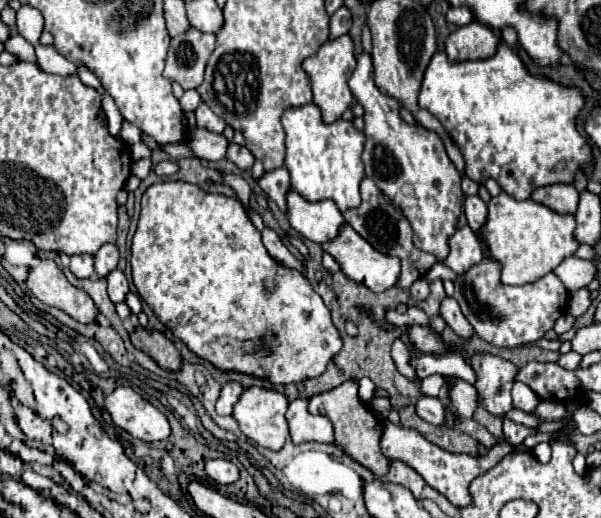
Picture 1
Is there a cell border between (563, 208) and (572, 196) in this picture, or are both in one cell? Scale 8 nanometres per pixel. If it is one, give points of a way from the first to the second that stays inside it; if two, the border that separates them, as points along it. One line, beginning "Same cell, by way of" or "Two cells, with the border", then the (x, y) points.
Same cell, by way of (569, 202)

